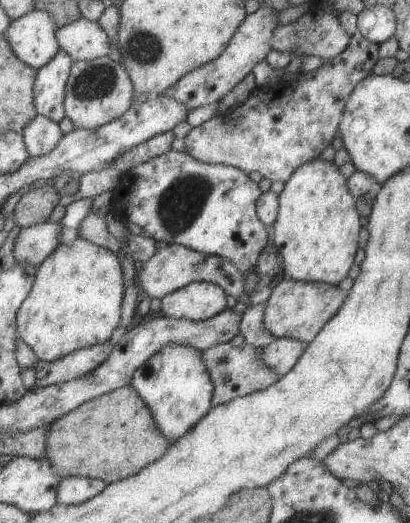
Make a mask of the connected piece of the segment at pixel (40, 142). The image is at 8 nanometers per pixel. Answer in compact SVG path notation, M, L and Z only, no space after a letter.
M36 115L23 130L31 157L50 154L59 144L65 132L59 123L44 115Z

